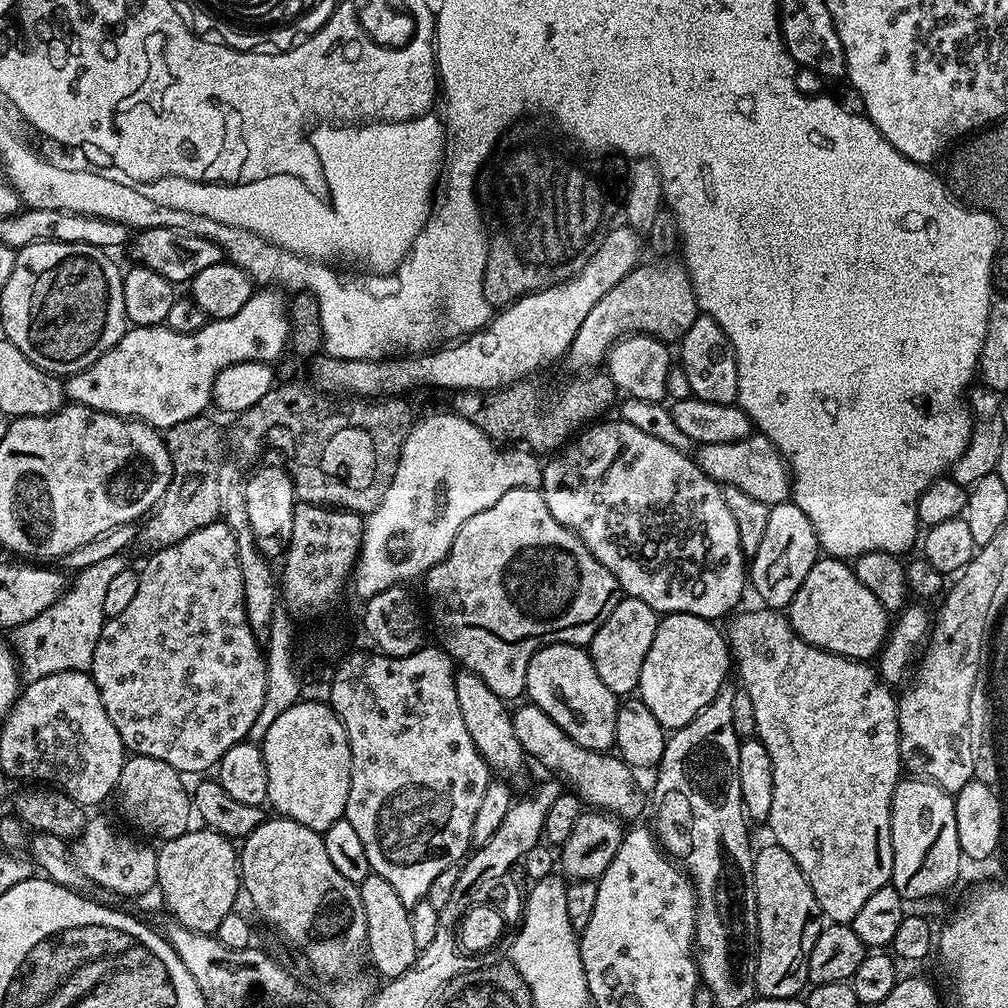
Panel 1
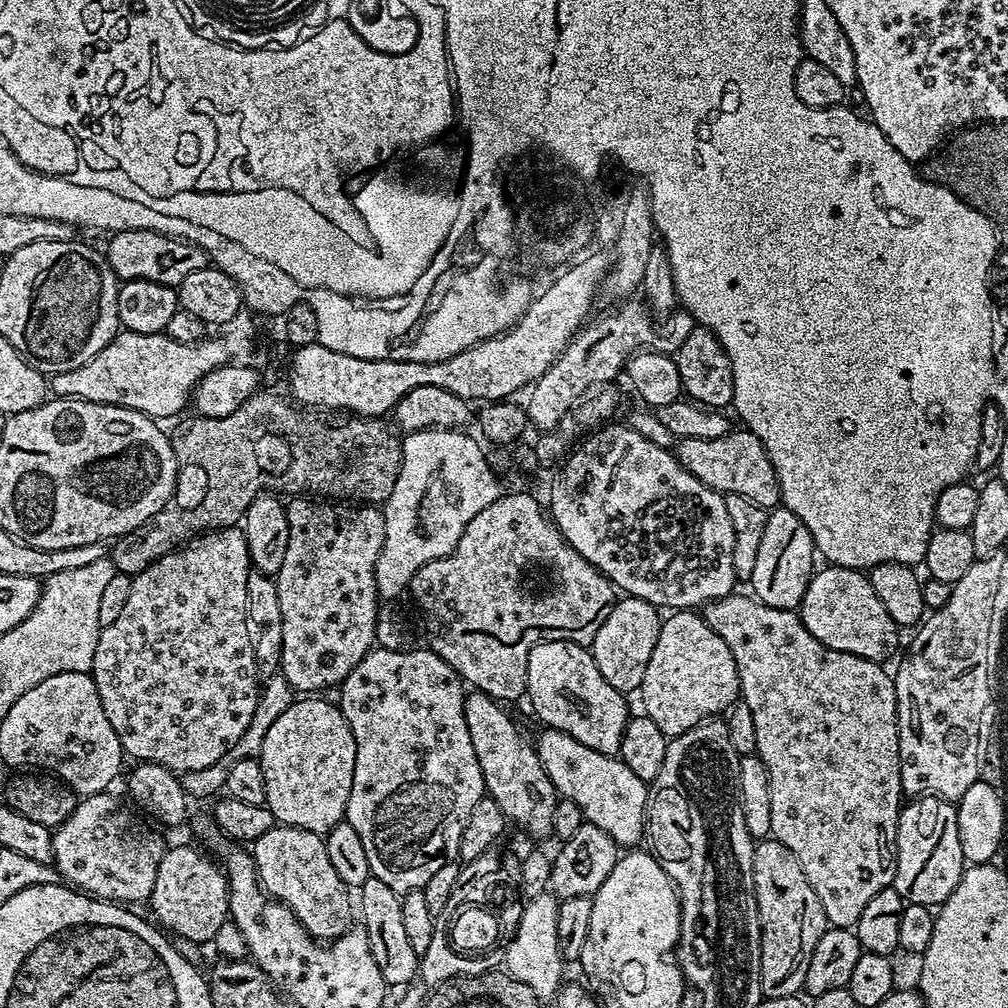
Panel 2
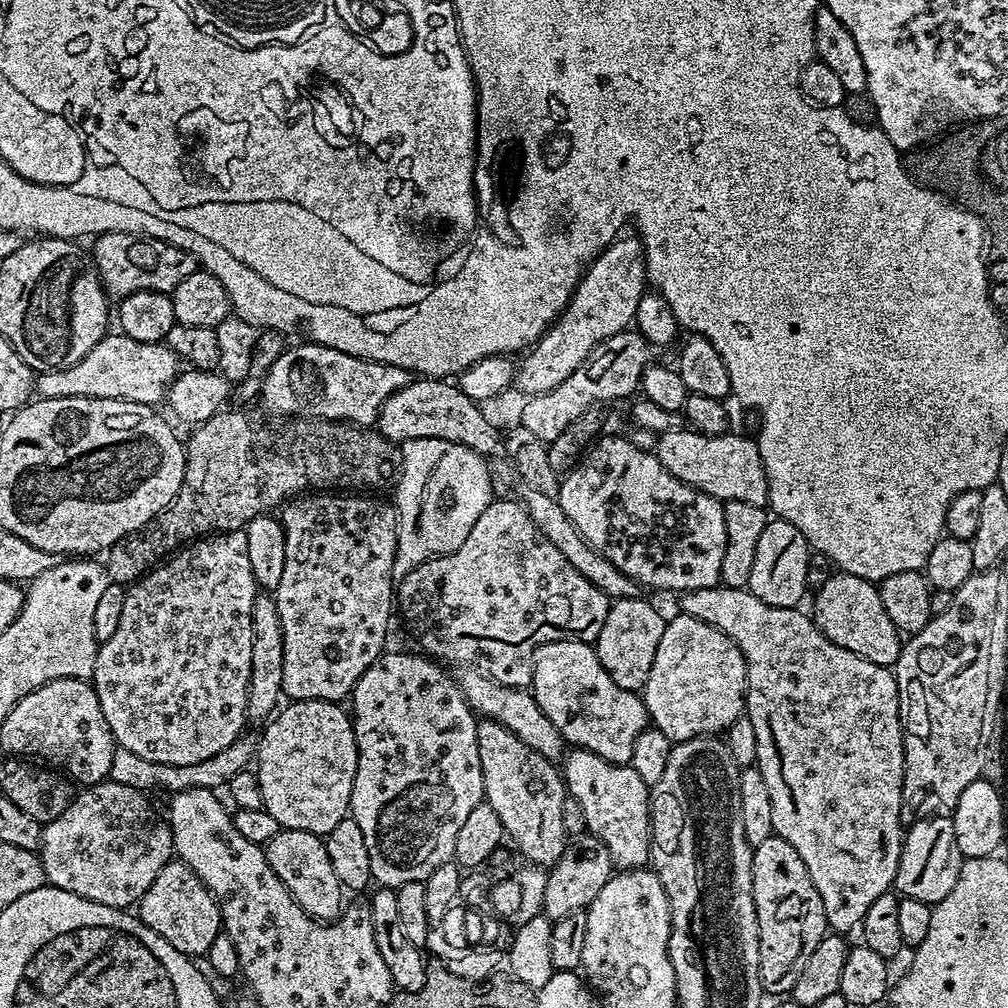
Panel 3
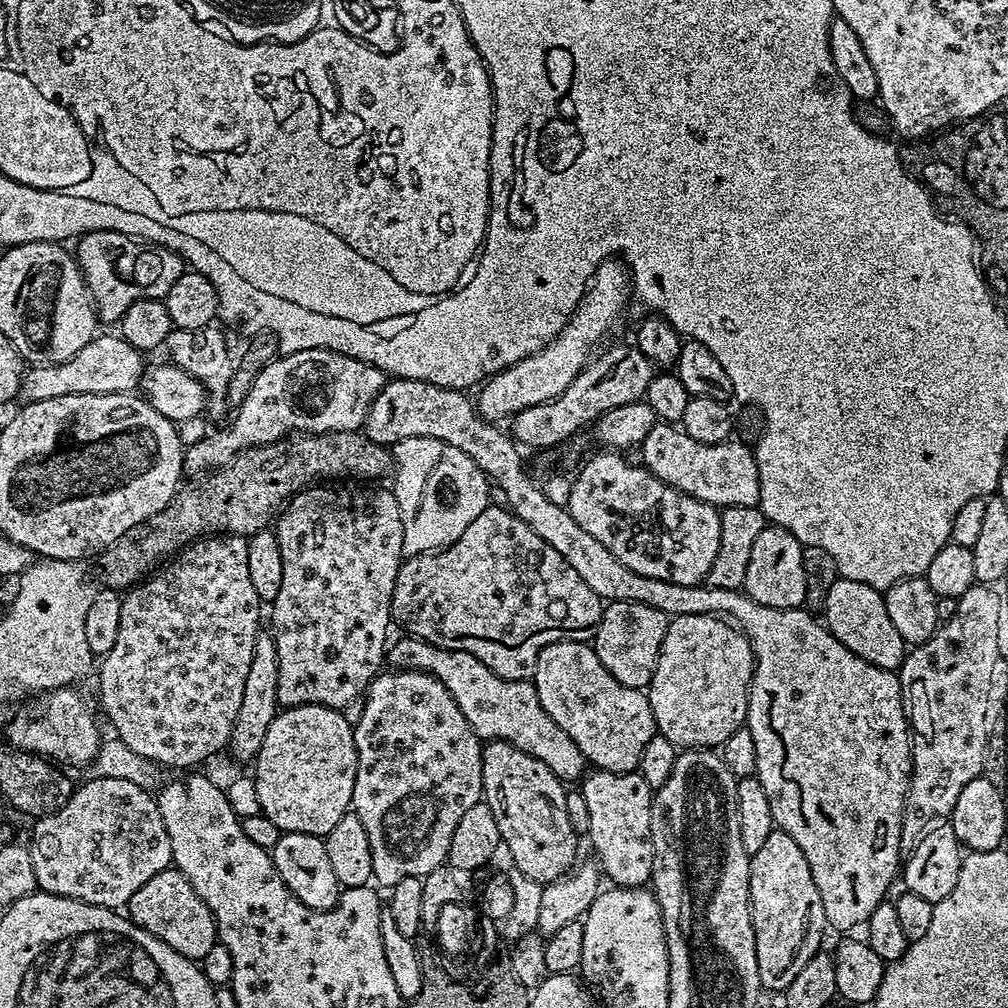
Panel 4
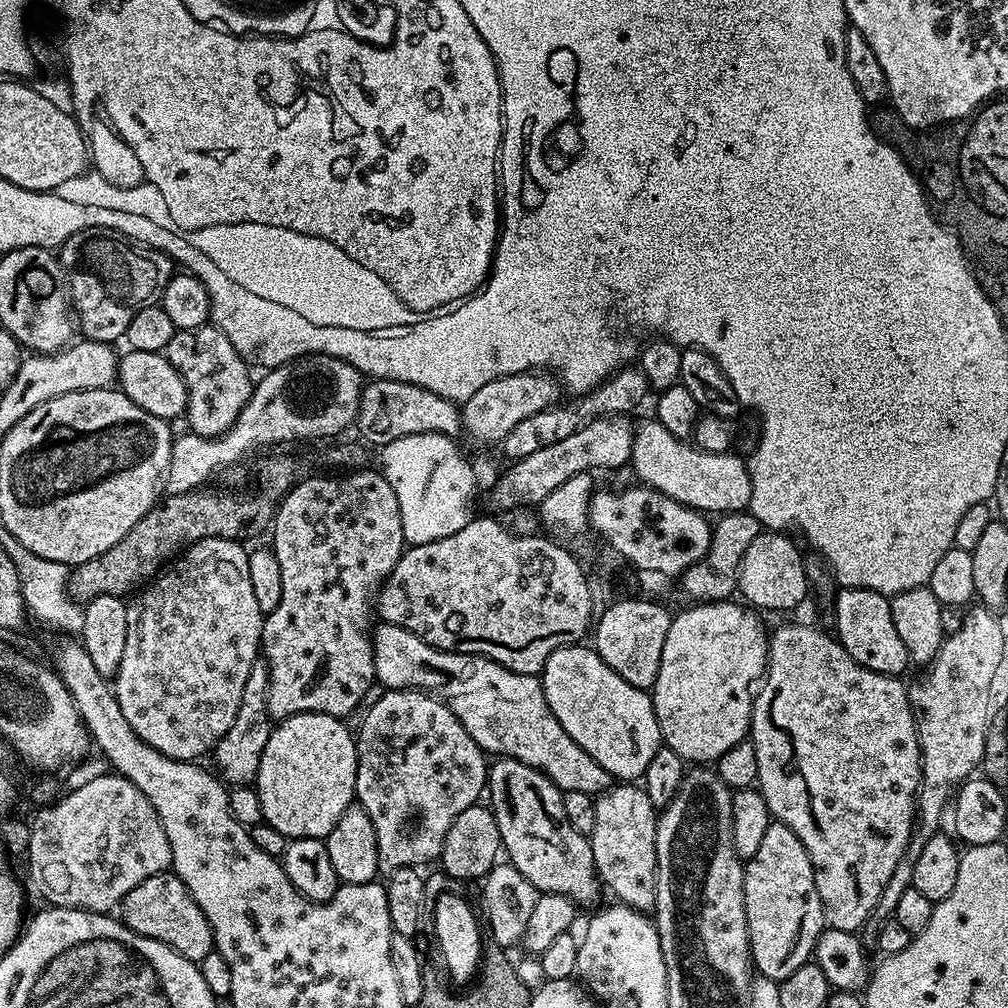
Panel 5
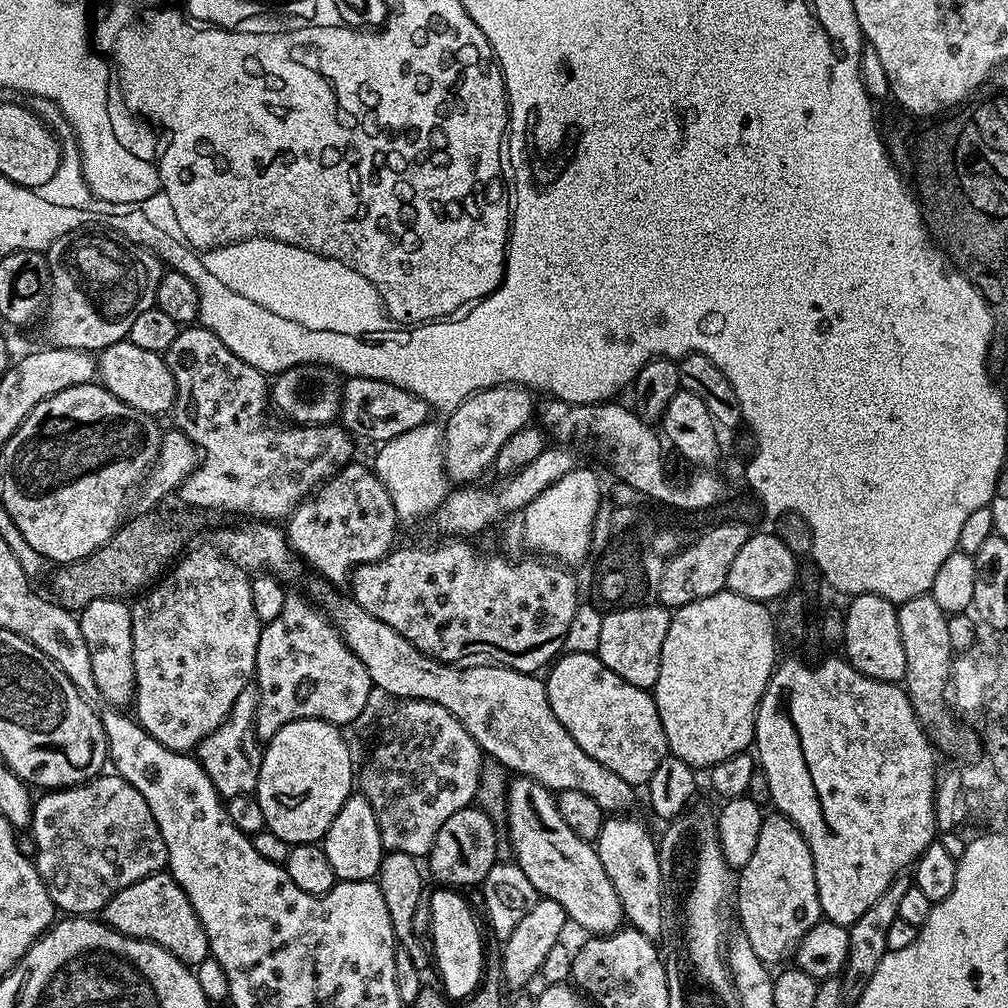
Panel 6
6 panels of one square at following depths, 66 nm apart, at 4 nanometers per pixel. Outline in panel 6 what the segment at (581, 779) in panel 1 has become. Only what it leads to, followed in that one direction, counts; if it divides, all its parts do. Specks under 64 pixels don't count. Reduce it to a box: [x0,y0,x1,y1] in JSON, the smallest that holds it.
[594,814,664,938]

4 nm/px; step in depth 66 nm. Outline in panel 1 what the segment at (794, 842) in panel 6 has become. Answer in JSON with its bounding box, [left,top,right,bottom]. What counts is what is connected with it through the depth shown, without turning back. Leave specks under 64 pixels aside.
[752,843,822,1000]

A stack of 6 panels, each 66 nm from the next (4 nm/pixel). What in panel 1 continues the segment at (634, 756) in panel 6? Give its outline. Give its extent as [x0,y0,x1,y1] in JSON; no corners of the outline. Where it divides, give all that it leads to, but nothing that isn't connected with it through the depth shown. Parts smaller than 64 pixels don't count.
[526,644,618,752]

